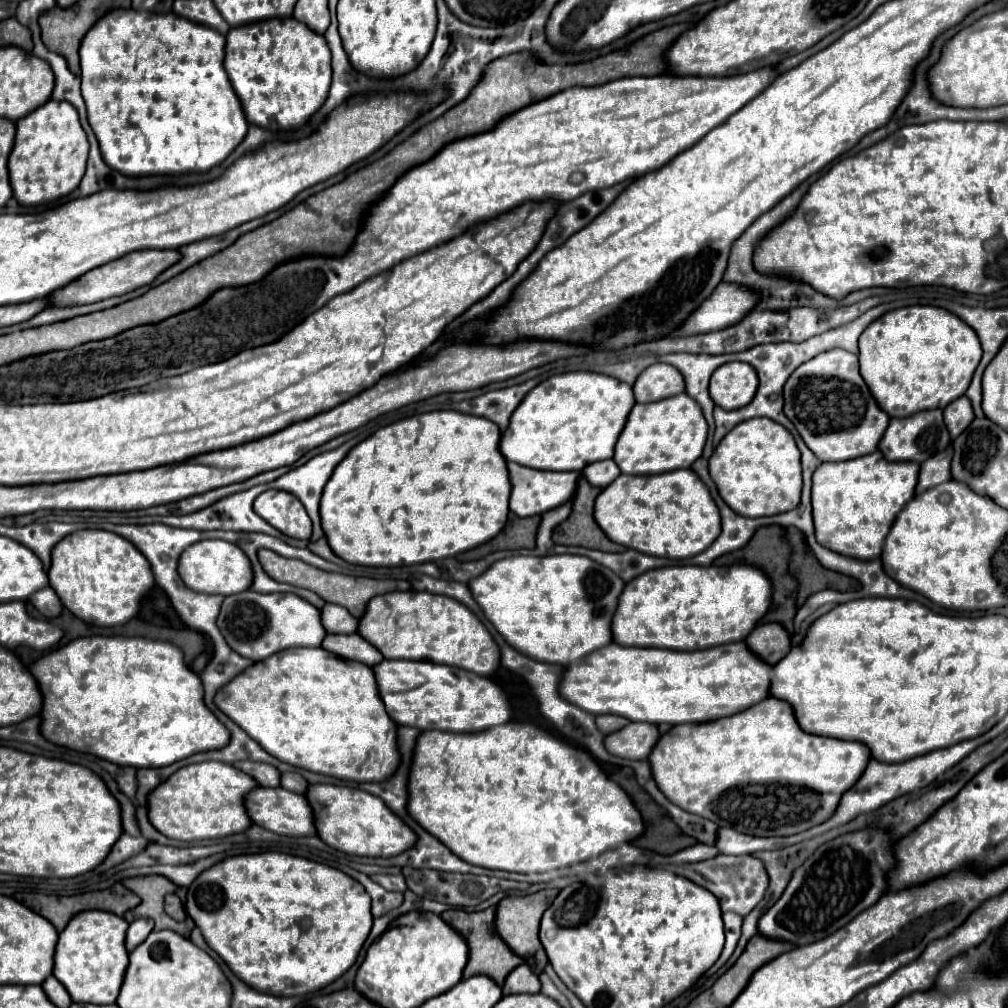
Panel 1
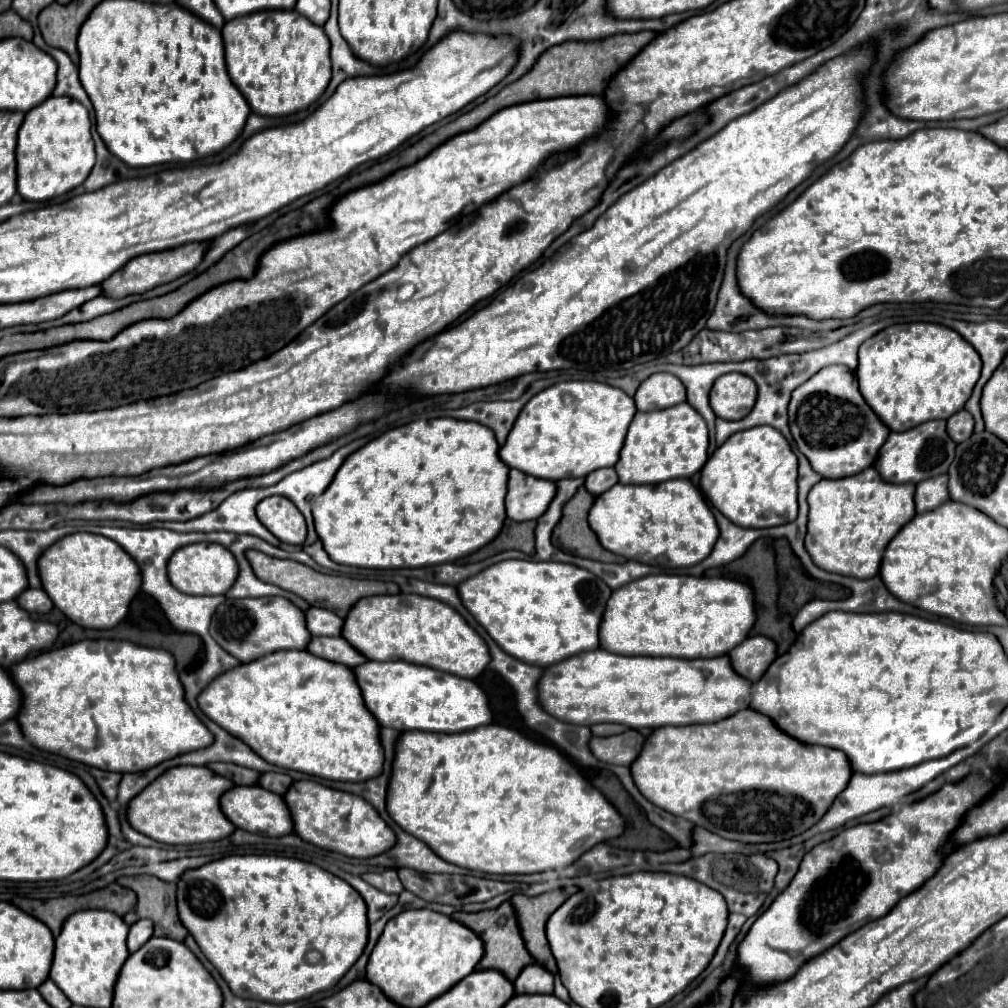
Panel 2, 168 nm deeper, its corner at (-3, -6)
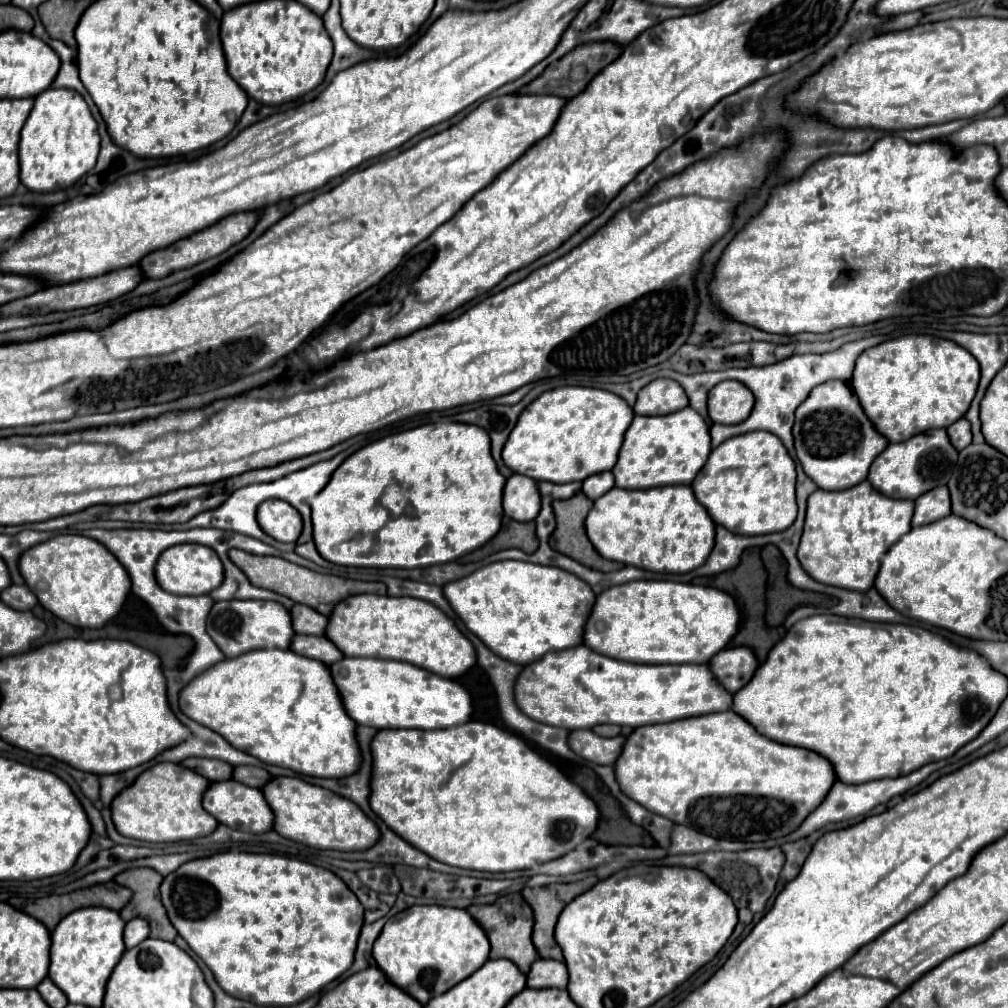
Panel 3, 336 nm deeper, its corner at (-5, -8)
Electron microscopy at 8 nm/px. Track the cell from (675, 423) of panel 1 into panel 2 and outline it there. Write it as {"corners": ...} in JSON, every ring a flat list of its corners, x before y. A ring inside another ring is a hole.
{"corners":[[678,403,668,409,634,415,616,463,616,471,620,483,662,483,678,477,692,477,704,467,706,459,708,427,690,403]]}

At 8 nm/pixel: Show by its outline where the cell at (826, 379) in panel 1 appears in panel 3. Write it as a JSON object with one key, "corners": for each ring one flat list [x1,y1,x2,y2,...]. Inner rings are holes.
{"corners":[[828,381,808,395,808,401,796,409,794,447,804,473,824,491,842,491,866,479,870,463,884,451,888,441,876,433,862,411,852,389,844,381]]}

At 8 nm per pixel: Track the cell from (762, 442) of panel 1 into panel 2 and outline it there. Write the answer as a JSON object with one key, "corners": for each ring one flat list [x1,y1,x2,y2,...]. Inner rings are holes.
{"corners":[[770,425,734,433,702,467,702,491,712,505,740,527,776,527,798,515,798,459,782,433]]}

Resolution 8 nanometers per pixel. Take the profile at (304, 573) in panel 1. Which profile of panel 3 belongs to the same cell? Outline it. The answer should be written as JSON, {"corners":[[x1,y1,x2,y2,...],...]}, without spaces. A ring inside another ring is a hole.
{"corners":[[230,549,228,551,230,561,248,577,248,581,256,587,262,589,270,589,278,595,284,595,288,599,292,599,294,603,304,603,312,609,316,609,318,613,324,613,326,617,332,613,332,607,350,597,350,595,358,595,358,593,386,593,386,585,384,583,366,583,366,581,354,581,354,579,342,579,342,577,334,577,334,575,320,575,312,569,300,567,296,563,290,563,286,559,280,557,260,557,260,555,252,555,240,549]]}

